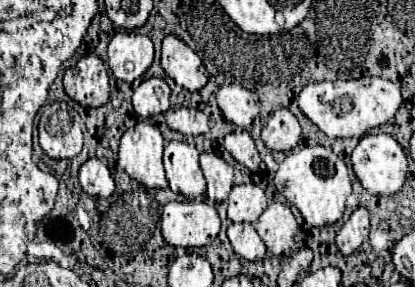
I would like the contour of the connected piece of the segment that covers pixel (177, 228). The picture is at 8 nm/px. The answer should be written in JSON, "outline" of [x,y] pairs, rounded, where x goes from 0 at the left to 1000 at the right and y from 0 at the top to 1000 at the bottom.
{"outline":[[[414,700],[390,735],[390,819],[414,861],[492,861],[530,812],[525,735],[487,700]]]}

